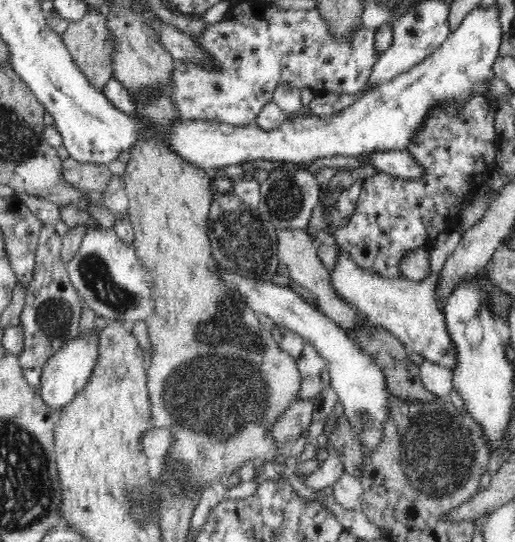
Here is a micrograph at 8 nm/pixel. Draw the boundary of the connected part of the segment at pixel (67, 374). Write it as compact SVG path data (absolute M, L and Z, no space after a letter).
M94 328L91 333L78 332L76 338L68 340L56 354L52 354L50 359L46 360L42 369L41 387L38 393L43 398L43 401L55 411L69 405L87 385L99 357L99 331Z

